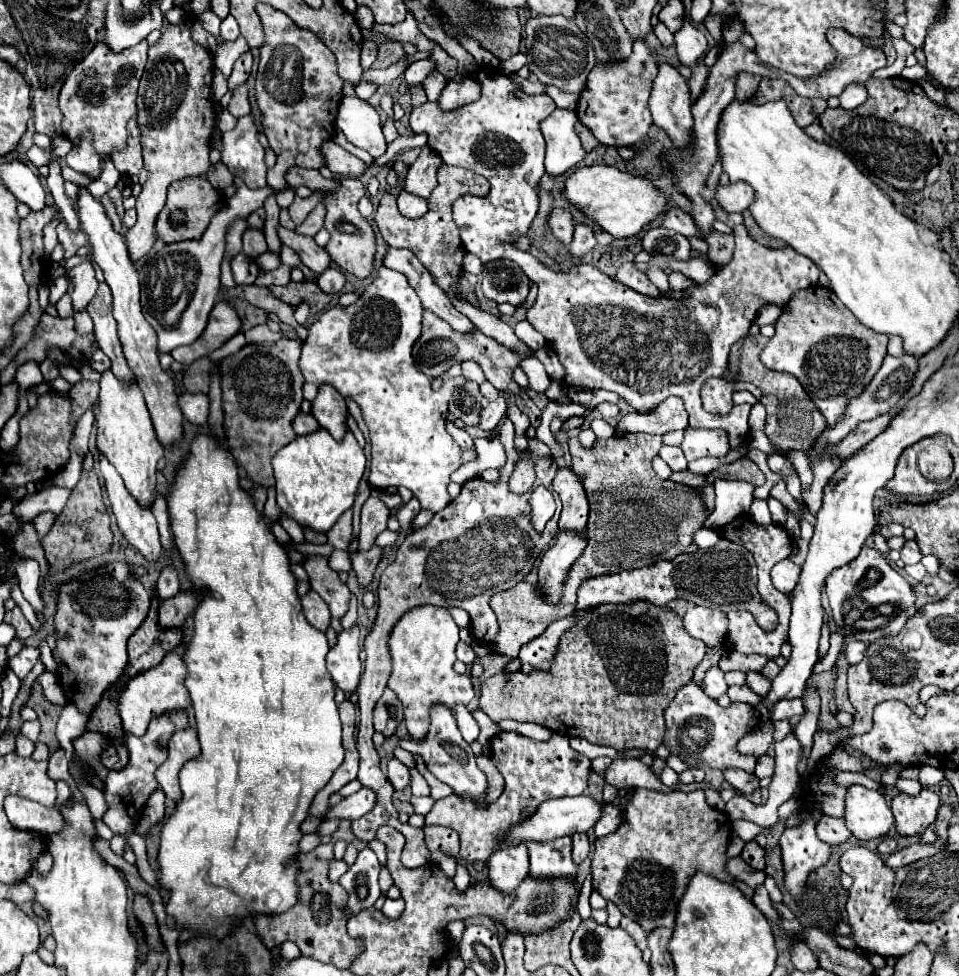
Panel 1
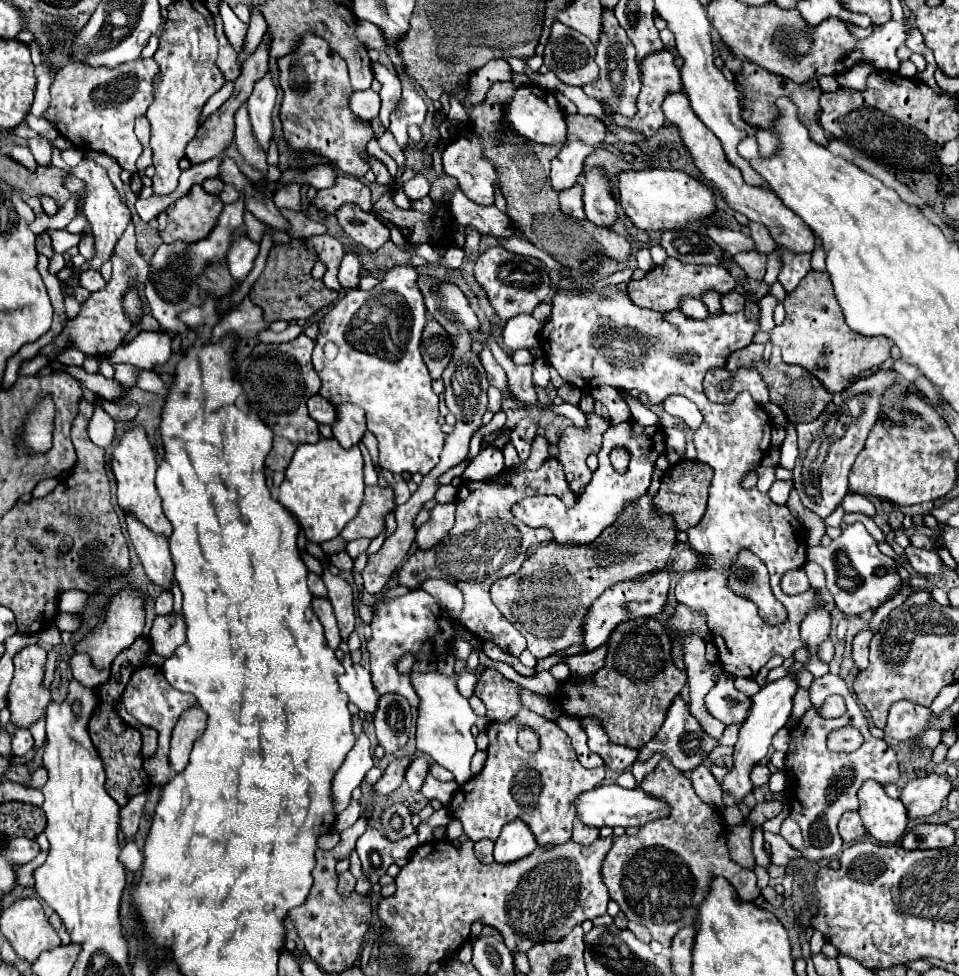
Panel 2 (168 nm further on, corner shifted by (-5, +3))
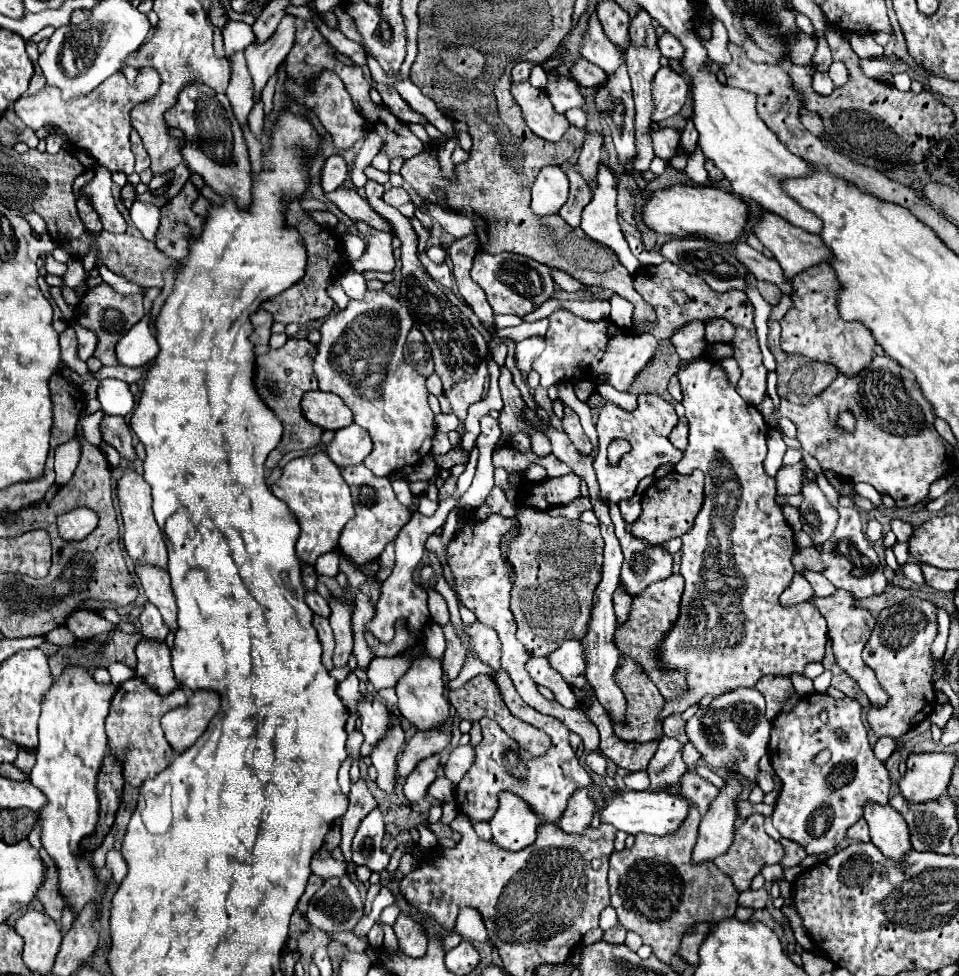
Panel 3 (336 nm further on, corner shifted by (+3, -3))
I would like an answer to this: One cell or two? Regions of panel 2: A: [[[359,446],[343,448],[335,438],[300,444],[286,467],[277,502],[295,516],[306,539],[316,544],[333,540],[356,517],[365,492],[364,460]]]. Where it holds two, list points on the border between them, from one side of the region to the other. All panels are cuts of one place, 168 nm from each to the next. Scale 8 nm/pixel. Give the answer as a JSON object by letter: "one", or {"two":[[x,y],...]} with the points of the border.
{"A":"one"}

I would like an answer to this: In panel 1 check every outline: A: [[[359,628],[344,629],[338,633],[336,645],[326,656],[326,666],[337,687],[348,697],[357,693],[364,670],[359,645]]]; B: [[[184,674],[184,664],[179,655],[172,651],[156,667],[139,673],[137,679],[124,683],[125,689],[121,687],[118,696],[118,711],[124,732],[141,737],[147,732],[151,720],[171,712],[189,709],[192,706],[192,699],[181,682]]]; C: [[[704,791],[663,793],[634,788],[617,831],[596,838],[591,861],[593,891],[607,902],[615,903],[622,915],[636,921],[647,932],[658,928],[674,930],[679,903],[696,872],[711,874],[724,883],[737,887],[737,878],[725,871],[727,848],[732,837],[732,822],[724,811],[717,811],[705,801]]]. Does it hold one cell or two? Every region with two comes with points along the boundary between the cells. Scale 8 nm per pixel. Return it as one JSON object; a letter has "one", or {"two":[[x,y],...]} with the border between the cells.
{"A":"one","B":"one","C":"one"}

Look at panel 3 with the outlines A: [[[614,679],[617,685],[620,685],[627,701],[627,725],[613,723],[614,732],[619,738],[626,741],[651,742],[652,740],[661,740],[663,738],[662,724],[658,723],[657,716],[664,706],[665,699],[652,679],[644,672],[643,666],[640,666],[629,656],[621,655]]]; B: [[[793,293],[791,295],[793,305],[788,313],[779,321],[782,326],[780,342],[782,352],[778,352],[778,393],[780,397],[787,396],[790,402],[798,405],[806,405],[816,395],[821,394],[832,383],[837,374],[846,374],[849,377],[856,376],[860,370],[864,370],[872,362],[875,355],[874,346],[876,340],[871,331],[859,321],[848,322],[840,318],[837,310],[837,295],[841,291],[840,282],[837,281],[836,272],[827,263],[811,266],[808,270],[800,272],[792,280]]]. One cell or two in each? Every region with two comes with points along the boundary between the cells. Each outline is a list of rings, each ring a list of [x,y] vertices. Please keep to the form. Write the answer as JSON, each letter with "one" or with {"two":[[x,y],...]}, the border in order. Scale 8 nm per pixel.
{"A":"one","B":{"two":[[785,353],[800,354],[812,360],[828,362],[839,373]]}}

